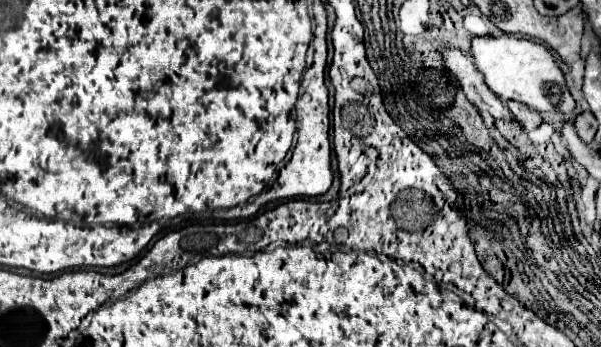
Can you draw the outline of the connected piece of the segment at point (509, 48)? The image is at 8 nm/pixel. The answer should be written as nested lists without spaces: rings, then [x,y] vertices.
[[[501,35],[501,37],[477,37],[471,47],[475,65],[485,75],[485,83],[503,99],[521,101],[535,111],[557,111],[571,113],[575,101],[565,85],[565,77],[555,61],[555,57],[537,41]]]

